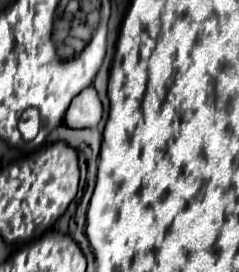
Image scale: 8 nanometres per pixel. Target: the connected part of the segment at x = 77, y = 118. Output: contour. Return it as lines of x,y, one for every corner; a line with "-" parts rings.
89,87
89,89
83,89
73,99
73,105
69,105
65,115
65,125
71,129
91,129
99,125
101,113
103,113
103,107
97,97
97,91

